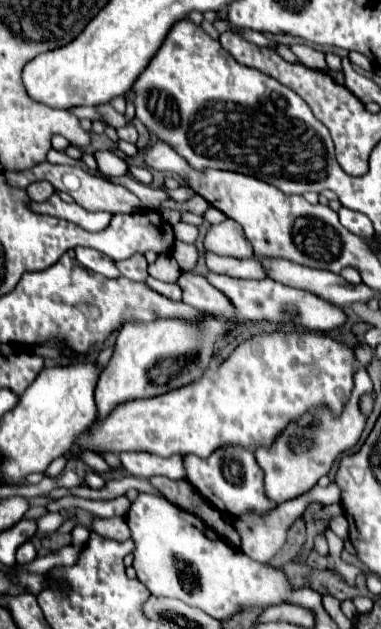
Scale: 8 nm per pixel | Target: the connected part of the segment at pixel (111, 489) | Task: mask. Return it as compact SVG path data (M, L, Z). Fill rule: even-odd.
M124 476L124 478L118 478L118 480L108 480L106 486L102 489L92 489L86 485L71 489L57 488L50 493L50 496L53 499L75 495L89 500L112 500L112 498L128 492L130 488L138 488L140 492L154 492L156 494L156 490L150 488L148 480L140 480L140 478L134 478L134 476Z

